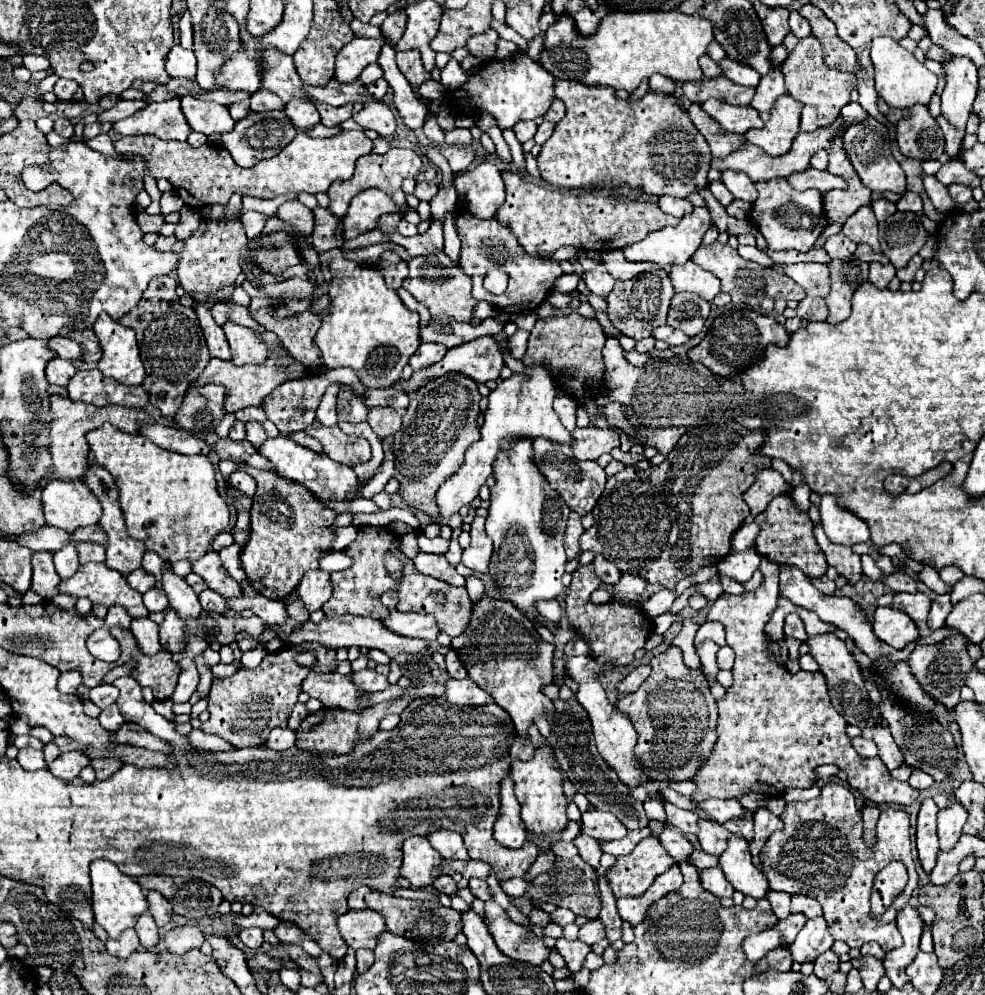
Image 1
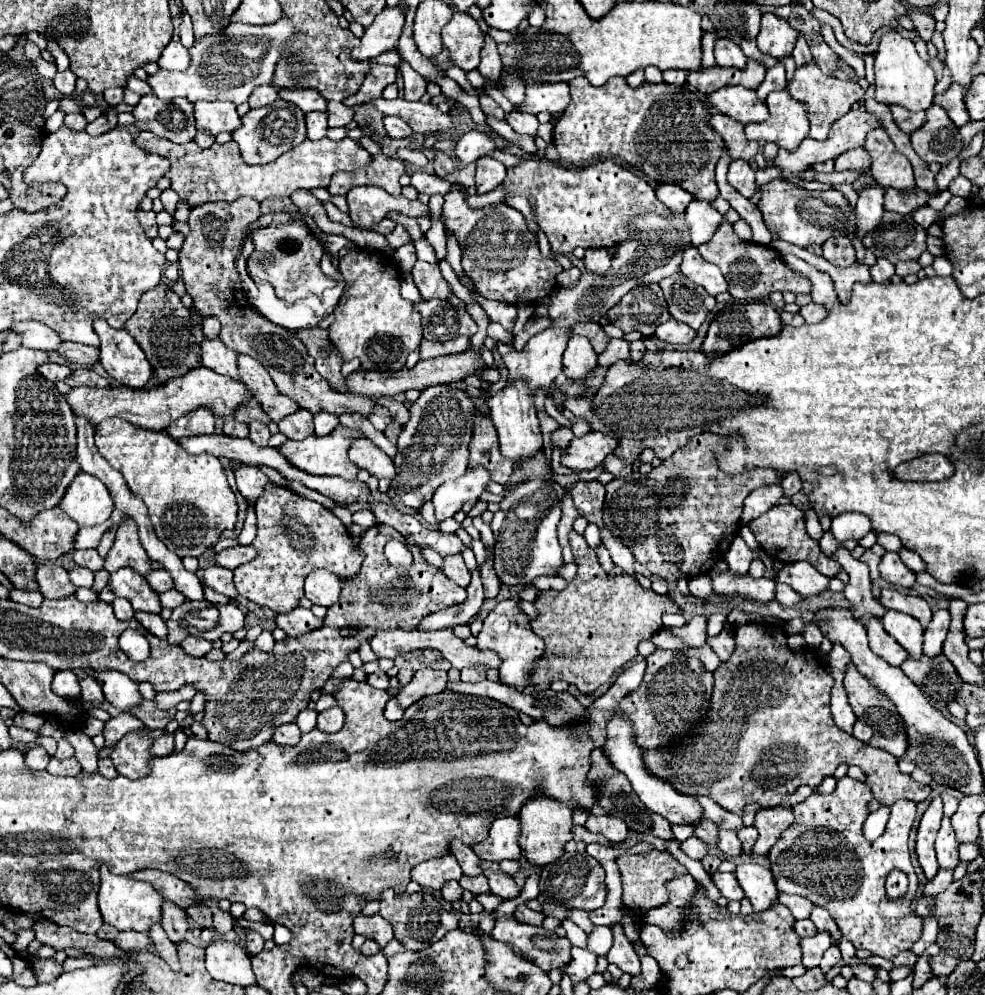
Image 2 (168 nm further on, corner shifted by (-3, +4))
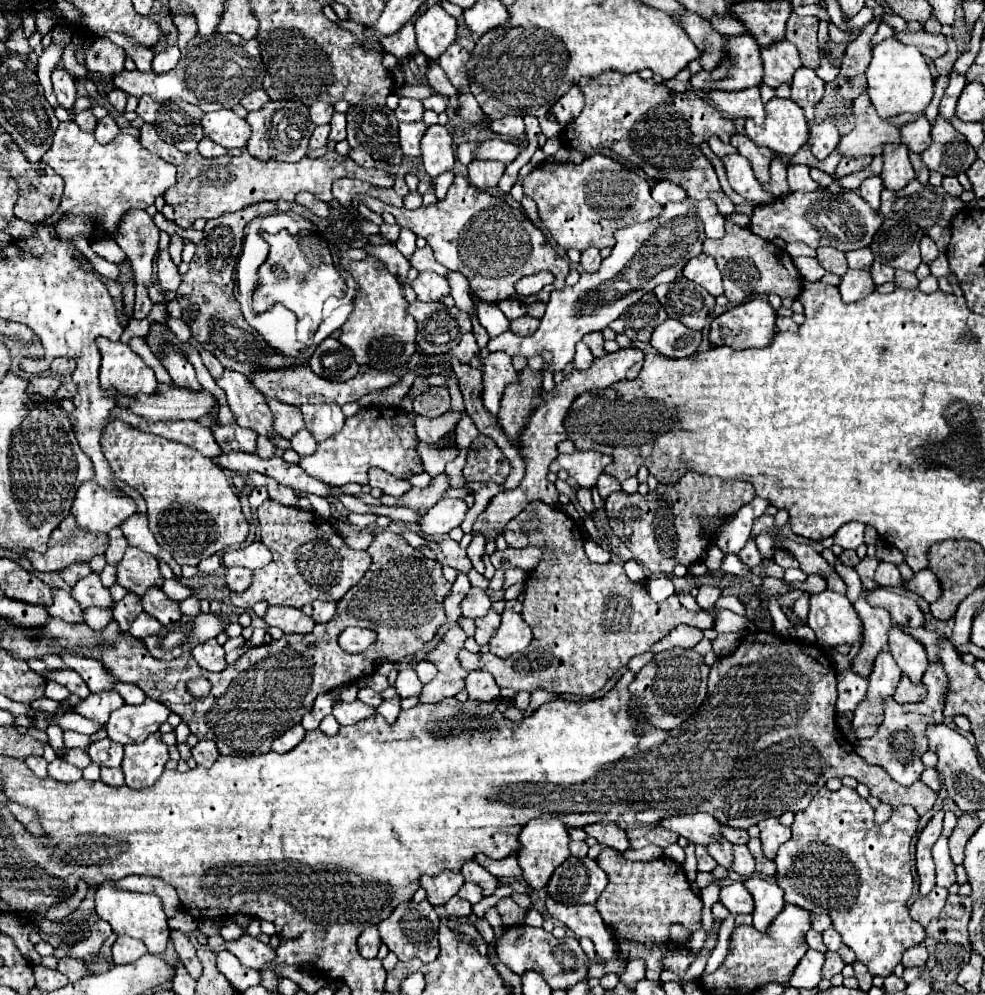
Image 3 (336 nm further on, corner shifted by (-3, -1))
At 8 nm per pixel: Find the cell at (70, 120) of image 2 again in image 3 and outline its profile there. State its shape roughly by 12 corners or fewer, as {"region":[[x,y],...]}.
{"region":[[82,110],[74,116],[74,122],[86,130],[94,132],[98,118],[92,110]]}

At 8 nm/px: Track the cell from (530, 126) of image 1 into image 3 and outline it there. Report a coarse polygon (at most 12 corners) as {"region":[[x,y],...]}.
{"region":[[522,116],[493,120],[490,128],[504,138],[522,138]]}

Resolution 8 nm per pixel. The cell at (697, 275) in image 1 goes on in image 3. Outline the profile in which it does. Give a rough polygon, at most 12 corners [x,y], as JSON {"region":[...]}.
{"region":[[708,254],[684,266],[688,280],[704,286],[712,296],[722,294],[722,276]]}

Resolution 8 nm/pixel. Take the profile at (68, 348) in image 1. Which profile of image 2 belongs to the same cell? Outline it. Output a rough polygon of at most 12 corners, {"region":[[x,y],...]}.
{"region":[[22,321],[24,347],[58,351],[64,343],[54,329],[38,321]]}

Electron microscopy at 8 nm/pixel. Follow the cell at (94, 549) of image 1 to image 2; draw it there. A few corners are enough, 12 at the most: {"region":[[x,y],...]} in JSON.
{"region":[[96,549],[74,551],[74,561],[88,567],[90,571],[100,571],[104,557]]}

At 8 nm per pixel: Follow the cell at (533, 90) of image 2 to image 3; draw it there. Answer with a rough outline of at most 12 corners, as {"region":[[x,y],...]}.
{"region":[[580,86],[572,88],[550,112],[562,126],[580,116],[584,96]]}

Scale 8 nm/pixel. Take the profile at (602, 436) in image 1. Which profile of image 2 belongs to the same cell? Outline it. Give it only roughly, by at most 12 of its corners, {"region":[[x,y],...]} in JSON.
{"region":[[598,431],[570,441],[562,465],[590,471],[616,449],[616,439]]}

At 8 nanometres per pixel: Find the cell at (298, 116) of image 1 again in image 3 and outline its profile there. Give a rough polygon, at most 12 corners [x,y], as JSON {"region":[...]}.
{"region":[[316,126],[310,148],[326,146],[330,126]]}

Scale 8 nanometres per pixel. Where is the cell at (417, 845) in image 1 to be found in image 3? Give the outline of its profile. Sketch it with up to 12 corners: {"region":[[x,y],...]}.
{"region":[[460,872],[420,878],[432,906],[444,906],[464,884]]}

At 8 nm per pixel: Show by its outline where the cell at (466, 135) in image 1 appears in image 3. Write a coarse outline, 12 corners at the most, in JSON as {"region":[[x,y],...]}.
{"region":[[430,126],[422,140],[422,162],[430,178],[452,170],[452,134]]}

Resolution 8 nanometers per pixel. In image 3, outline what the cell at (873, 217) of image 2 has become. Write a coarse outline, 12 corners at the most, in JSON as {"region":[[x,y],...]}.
{"region":[[872,176],[862,182],[860,196],[880,208],[882,178]]}

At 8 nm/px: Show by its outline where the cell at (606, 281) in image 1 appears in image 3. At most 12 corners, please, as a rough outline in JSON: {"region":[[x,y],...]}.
{"region":[[600,250],[582,252],[580,264],[584,272],[594,272],[600,266]]}

